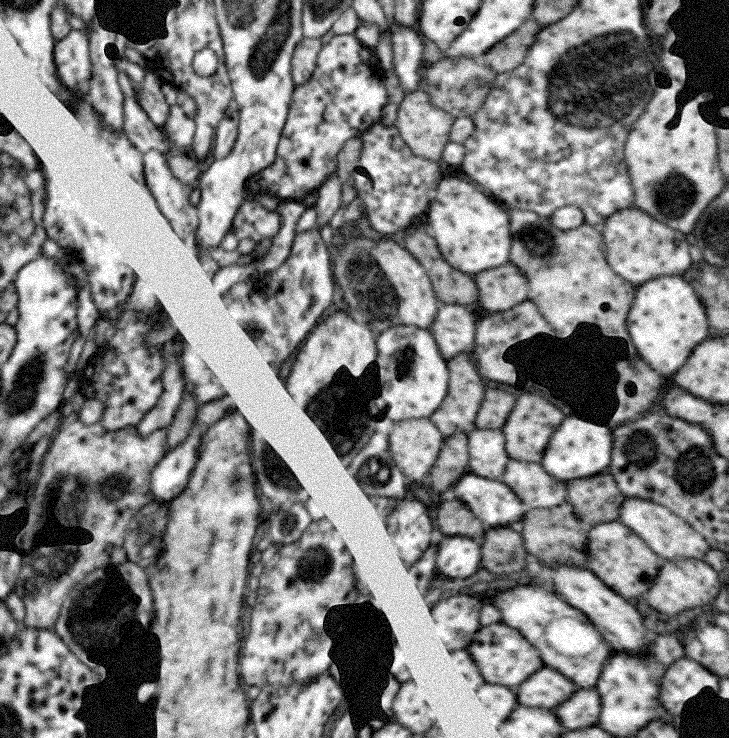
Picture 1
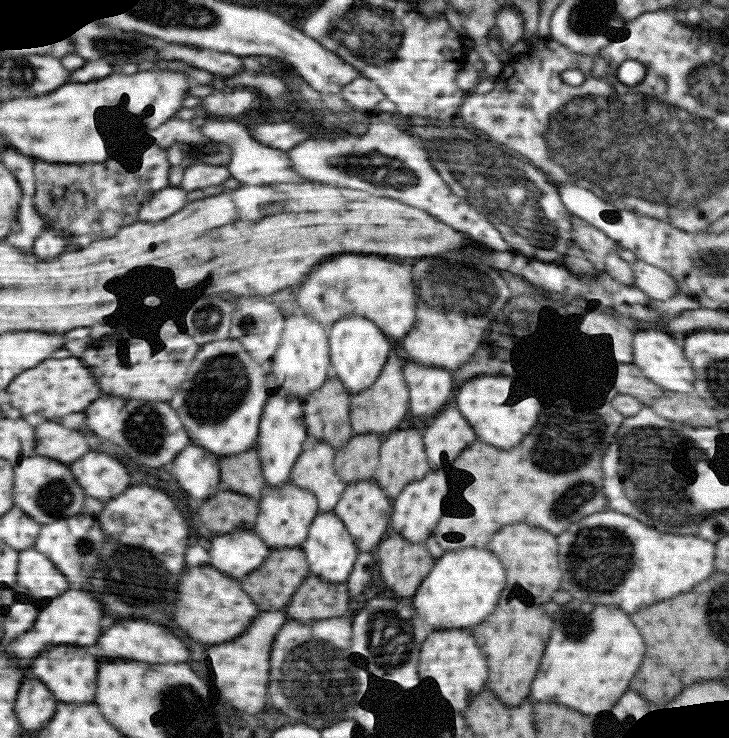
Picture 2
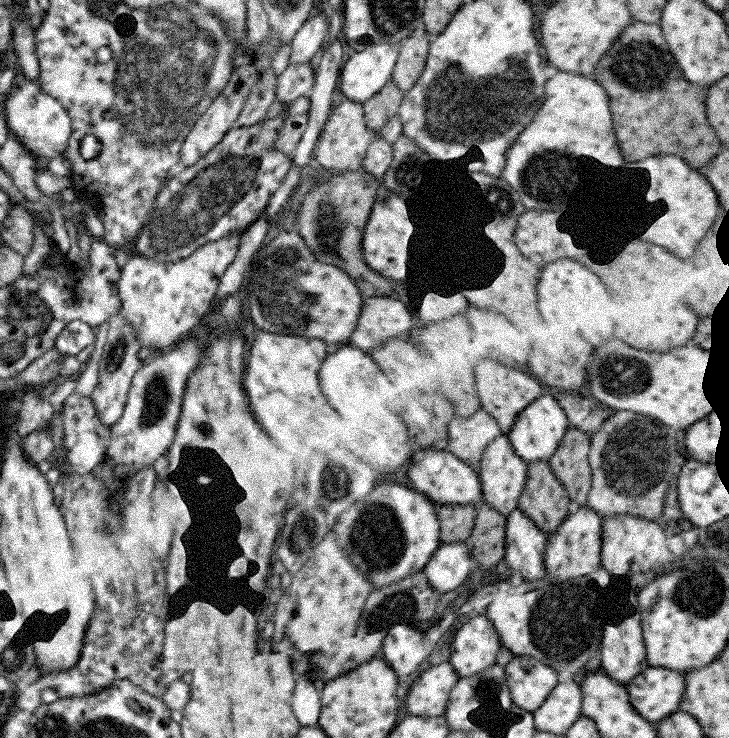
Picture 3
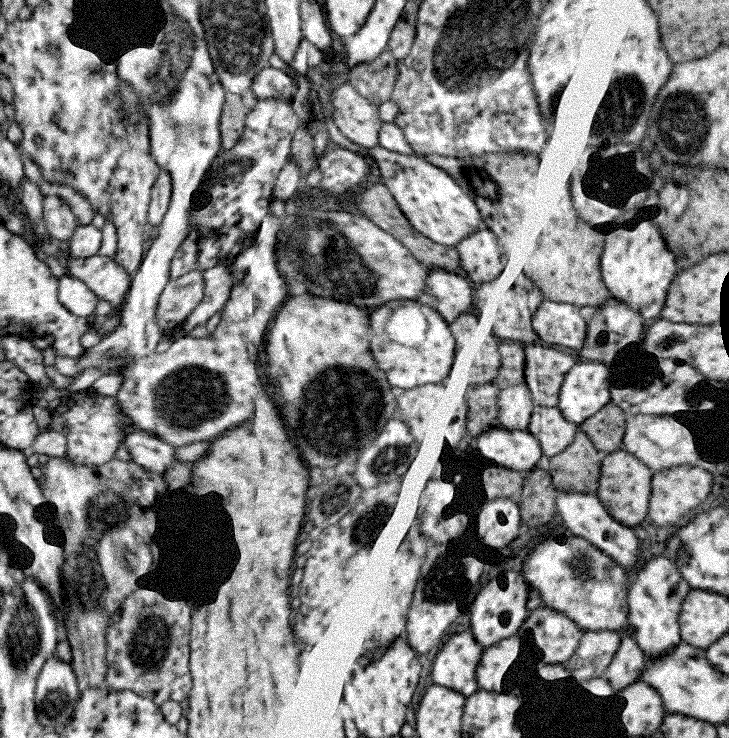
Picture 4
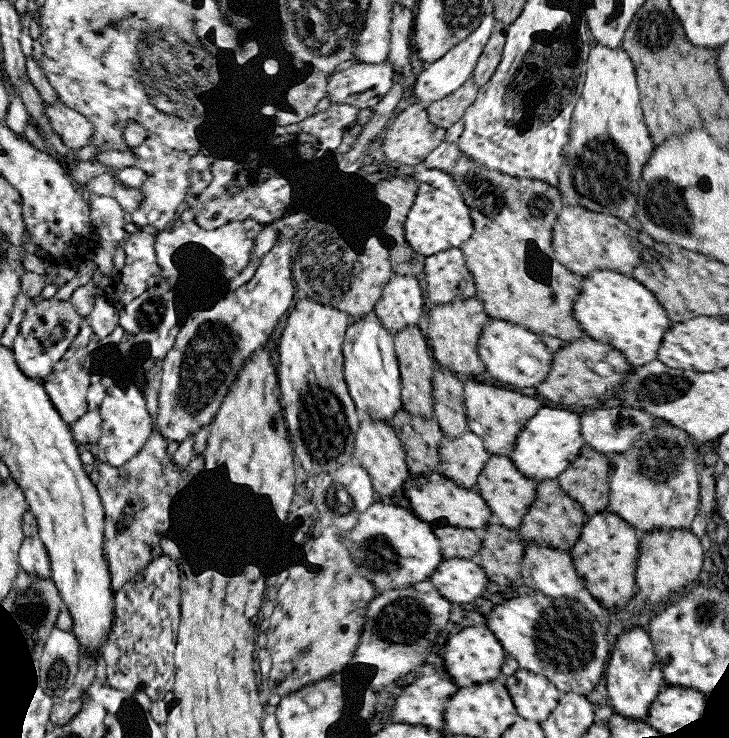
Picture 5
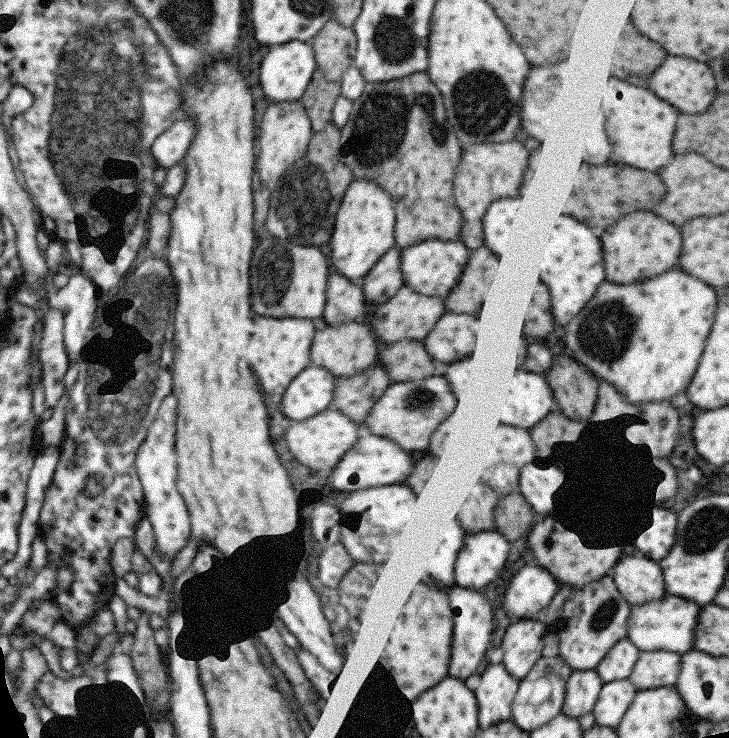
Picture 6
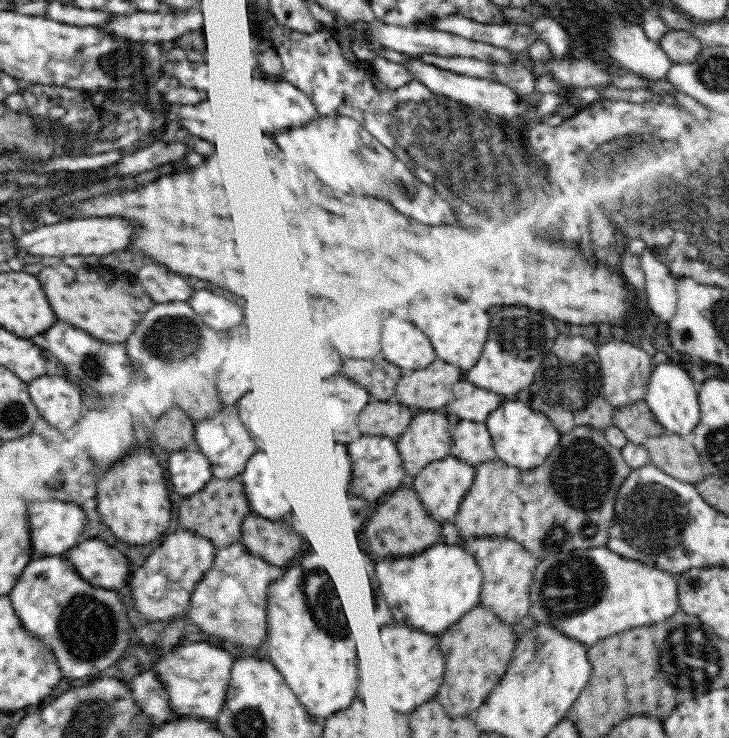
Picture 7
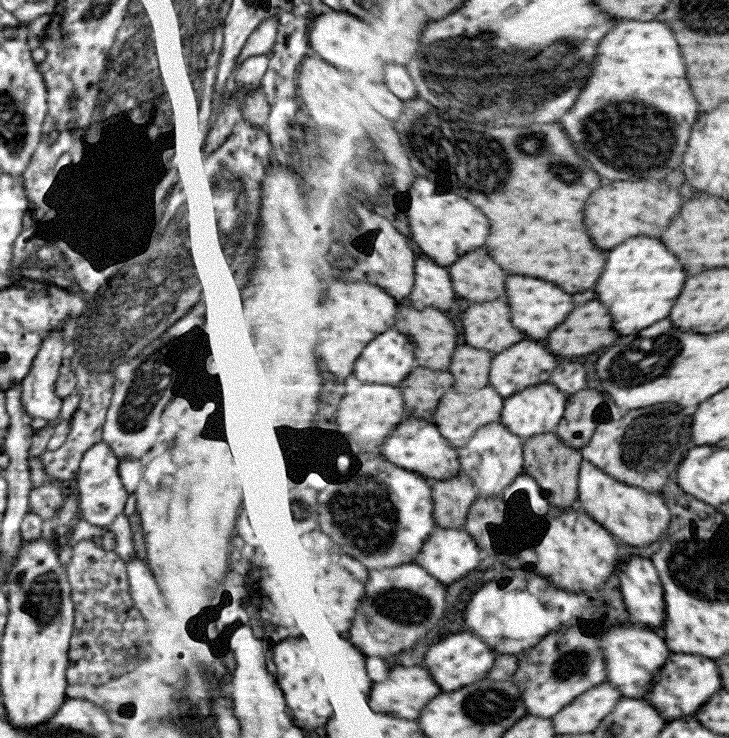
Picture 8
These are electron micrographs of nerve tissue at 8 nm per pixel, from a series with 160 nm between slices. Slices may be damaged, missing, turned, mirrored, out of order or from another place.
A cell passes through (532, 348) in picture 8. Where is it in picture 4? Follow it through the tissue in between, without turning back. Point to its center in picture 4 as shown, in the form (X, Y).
(544, 370)

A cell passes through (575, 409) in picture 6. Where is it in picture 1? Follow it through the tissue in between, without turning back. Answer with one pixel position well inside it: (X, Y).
(596, 498)

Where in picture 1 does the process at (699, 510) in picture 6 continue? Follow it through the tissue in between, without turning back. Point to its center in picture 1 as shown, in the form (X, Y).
(724, 644)

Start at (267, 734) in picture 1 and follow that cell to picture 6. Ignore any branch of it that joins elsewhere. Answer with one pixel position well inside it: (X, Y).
(447, 721)

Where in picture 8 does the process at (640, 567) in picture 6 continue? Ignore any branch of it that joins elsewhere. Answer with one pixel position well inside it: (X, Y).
(633, 652)

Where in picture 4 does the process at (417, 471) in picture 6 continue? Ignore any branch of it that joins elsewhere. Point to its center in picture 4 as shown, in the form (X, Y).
(496, 482)

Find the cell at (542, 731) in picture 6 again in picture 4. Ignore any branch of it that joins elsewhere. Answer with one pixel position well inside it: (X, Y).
(491, 723)

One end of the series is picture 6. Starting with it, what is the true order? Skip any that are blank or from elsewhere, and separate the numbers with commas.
6, 7, 8, 2, 3, 5, 4, 1

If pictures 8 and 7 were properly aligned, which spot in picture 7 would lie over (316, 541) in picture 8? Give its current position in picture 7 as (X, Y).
(141, 303)

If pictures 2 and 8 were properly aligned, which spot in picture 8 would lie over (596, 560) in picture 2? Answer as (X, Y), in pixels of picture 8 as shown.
(646, 139)

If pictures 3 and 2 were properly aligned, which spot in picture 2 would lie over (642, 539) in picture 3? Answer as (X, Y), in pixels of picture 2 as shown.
(243, 700)

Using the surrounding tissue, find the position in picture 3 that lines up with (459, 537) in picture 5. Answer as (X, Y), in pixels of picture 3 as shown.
(466, 521)

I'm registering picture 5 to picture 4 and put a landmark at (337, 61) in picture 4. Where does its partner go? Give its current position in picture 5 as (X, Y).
(422, 85)

